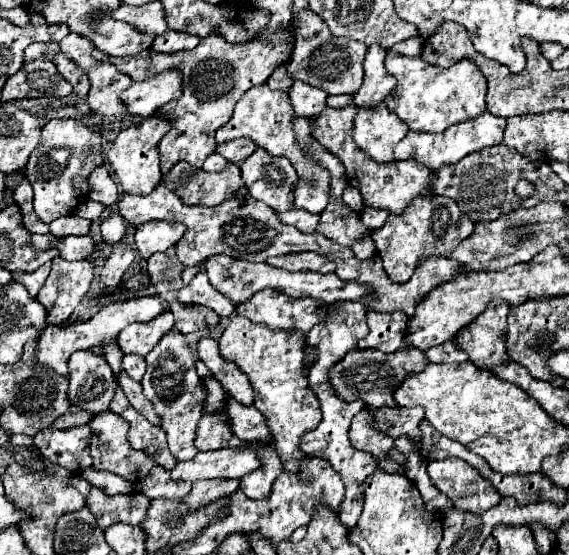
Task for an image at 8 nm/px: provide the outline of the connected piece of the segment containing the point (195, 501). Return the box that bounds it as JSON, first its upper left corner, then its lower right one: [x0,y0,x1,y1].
[184,480,238,508]

